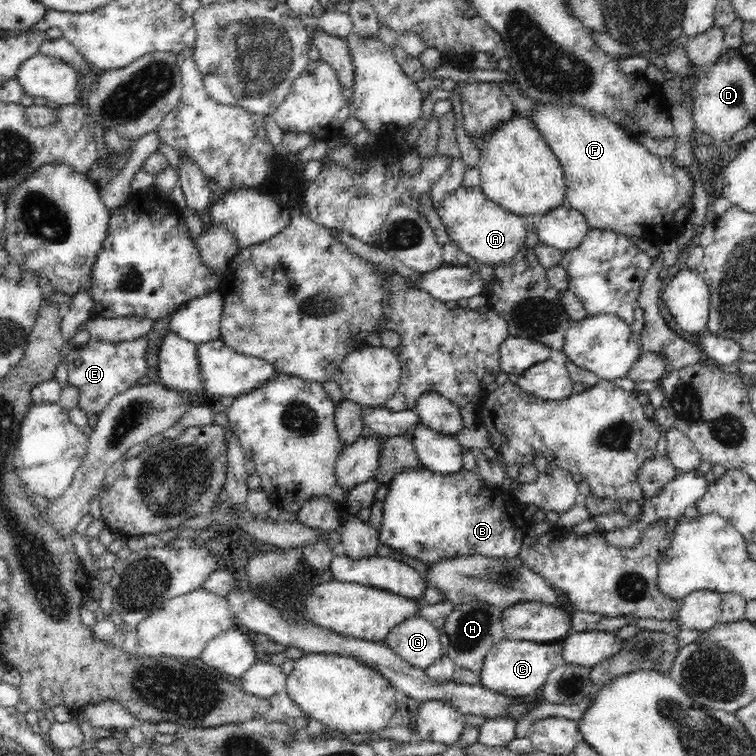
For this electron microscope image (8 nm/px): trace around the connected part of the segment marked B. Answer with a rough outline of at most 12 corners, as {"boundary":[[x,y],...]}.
{"boundary":[[426,467],[388,486],[379,538],[427,566],[510,560],[511,491]]}

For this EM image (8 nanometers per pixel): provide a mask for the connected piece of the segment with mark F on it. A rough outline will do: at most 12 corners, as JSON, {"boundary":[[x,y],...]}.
{"boundary":[[534,104],[590,228],[655,245],[695,180],[602,114]]}

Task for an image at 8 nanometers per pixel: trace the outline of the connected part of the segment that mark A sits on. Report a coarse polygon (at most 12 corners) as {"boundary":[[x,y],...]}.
{"boundary":[[458,188],[436,212],[449,240],[479,264],[510,264],[527,218]]}

